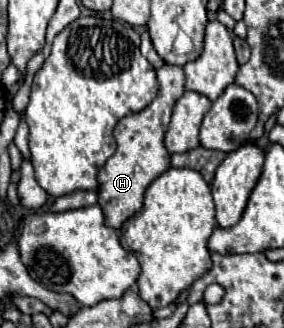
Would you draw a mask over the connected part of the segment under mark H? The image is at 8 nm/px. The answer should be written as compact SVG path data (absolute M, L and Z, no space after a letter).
M168 65L154 69L158 79L158 93L154 101L142 109L140 113L132 113L118 121L114 127L116 137L116 153L106 161L106 165L98 171L98 205L104 209L108 225L112 229L120 229L122 223L142 209L142 199L146 187L170 167L170 153L164 147L164 133L172 115L172 105L184 93L184 69L180 65Z

